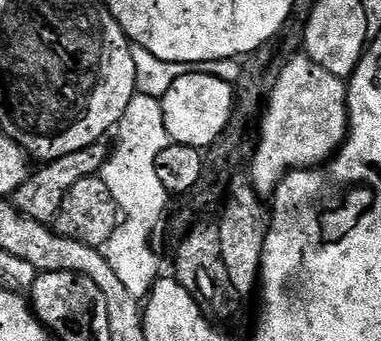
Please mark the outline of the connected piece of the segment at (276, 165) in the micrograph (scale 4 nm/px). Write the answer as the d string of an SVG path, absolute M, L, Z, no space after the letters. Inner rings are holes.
M300 53L285 65L277 85L267 100L259 143L249 164L249 178L261 197L274 196L279 182L291 171L305 171L327 162L343 146L347 137L347 89L344 80L321 69L306 54Z

